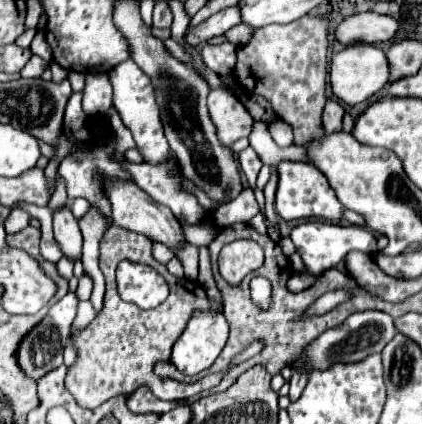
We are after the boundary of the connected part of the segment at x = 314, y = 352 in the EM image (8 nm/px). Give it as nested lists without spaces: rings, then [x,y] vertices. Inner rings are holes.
[[[365,310],[365,312],[357,312],[351,314],[343,324],[323,332],[317,340],[313,340],[305,352],[295,360],[295,366],[301,366],[305,362],[311,362],[311,368],[327,368],[335,362],[359,362],[363,358],[367,358],[369,354],[381,352],[387,344],[387,340],[391,340],[395,336],[395,324],[393,318],[389,314],[383,314],[381,310]]]

